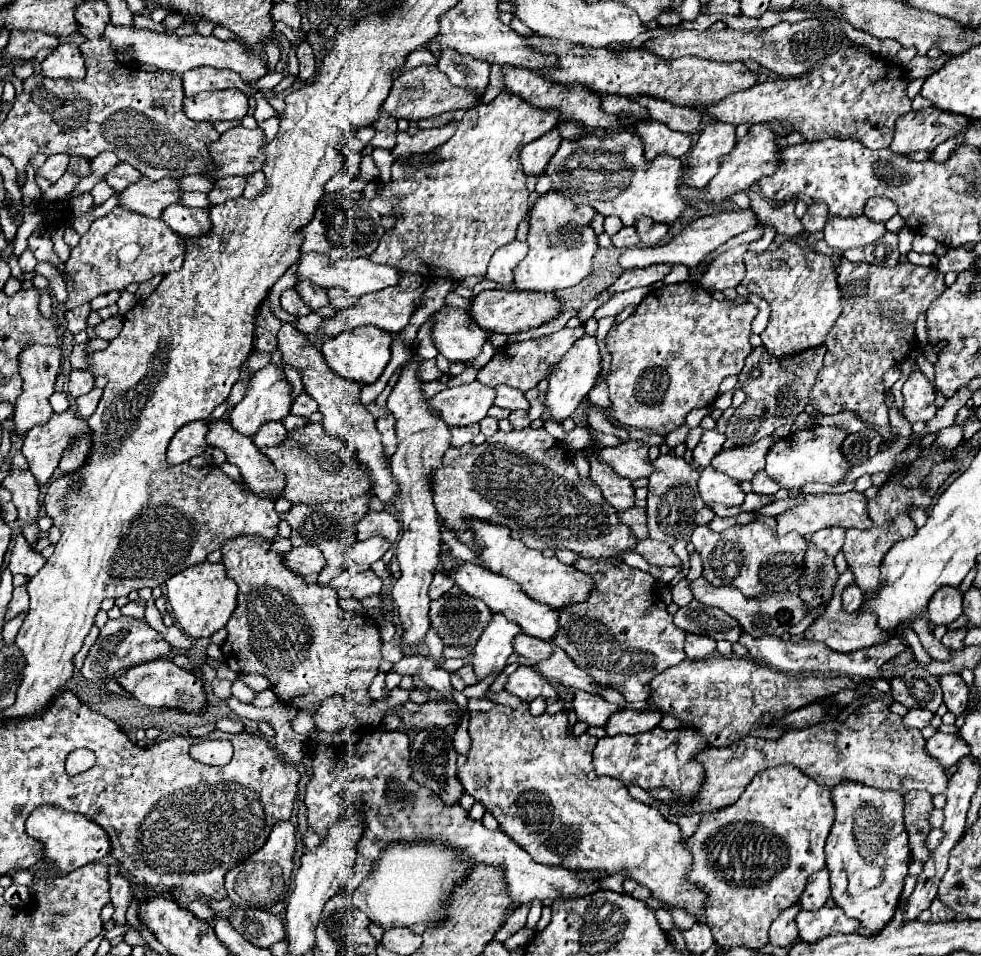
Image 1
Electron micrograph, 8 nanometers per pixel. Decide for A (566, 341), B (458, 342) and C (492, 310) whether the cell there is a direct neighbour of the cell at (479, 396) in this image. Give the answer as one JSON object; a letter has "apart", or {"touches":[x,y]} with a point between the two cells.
{"A":{"touches":[485,384]},"B":"apart","C":"apart"}

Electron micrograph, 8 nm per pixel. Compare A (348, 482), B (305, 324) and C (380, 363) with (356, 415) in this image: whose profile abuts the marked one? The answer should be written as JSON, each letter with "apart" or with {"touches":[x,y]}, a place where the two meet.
{"A":{"touches":[355,453]},"B":{"touches":[299,330]},"C":{"touches":[337,372]}}

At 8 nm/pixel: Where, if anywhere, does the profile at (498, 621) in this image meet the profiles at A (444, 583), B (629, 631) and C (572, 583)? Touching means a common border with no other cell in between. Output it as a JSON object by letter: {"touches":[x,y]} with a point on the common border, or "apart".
{"A":"apart","B":"apart","C":"apart"}

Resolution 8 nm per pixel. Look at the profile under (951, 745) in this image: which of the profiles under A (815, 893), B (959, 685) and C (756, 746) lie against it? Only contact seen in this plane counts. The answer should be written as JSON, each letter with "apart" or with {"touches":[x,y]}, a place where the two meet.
{"A":"apart","B":"apart","C":{"touches":[931,756]}}

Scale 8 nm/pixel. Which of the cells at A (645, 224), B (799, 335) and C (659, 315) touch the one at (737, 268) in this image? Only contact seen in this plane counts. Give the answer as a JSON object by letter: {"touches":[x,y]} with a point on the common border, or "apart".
{"A":"apart","B":{"touches":[744,266]},"C":{"touches":[704,287]}}

